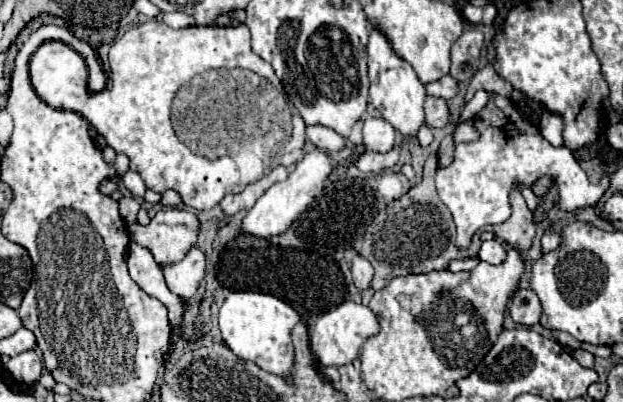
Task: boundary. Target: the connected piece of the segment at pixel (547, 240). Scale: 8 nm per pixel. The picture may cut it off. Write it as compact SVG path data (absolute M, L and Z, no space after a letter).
M545 233L541 239L541 247L543 253L549 253L553 249L557 249L557 245L561 245L561 235L559 233Z

